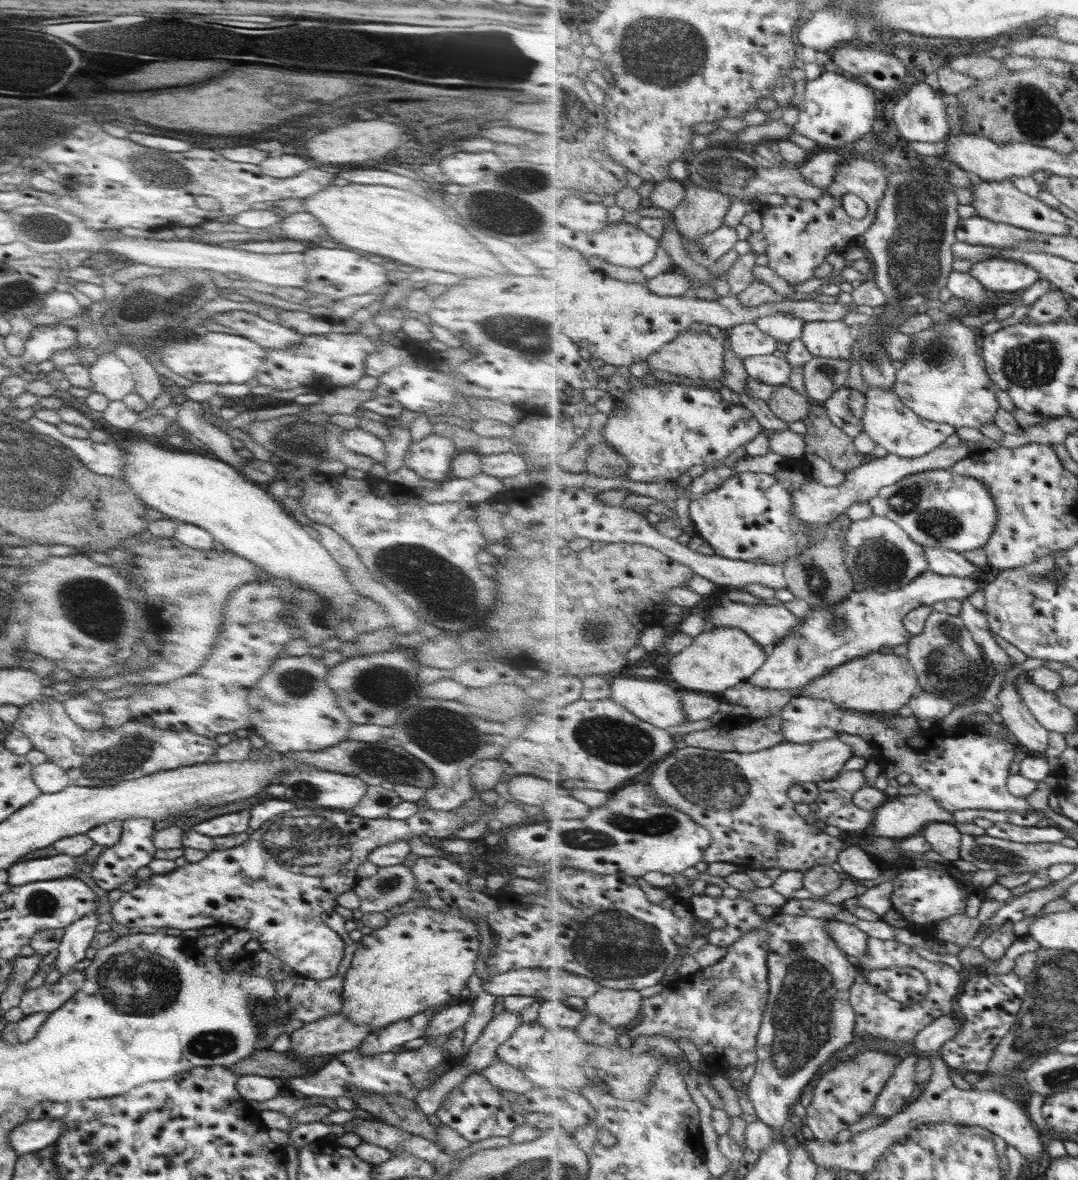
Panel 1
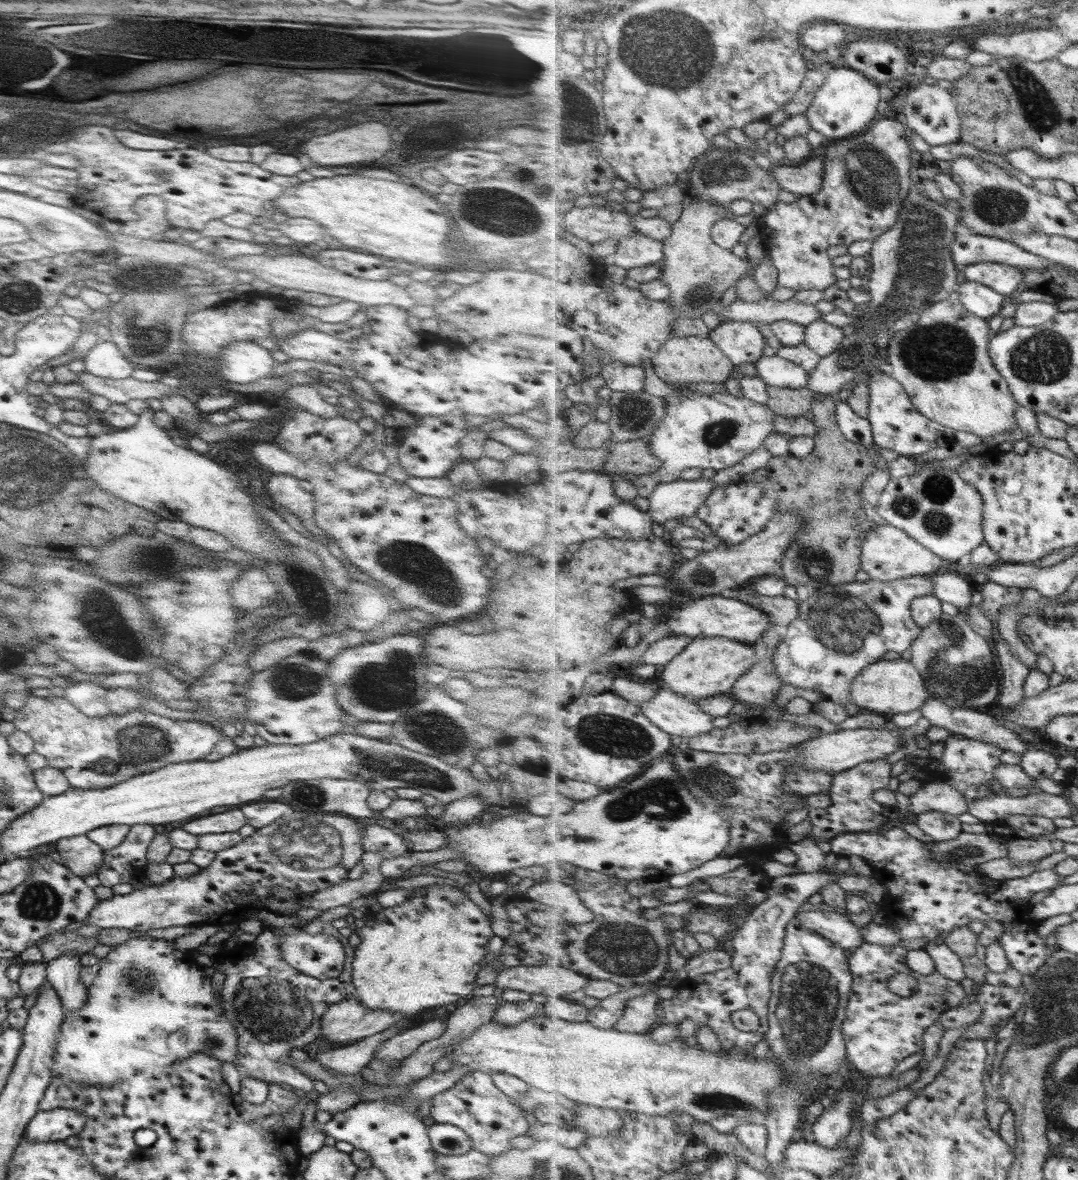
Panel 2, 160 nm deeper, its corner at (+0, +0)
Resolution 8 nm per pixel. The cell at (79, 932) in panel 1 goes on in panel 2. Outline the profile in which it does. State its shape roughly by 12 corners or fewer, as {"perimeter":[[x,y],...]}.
{"perimeter":[[66,952],[46,962],[44,980],[64,1011],[86,1001],[79,956]]}

